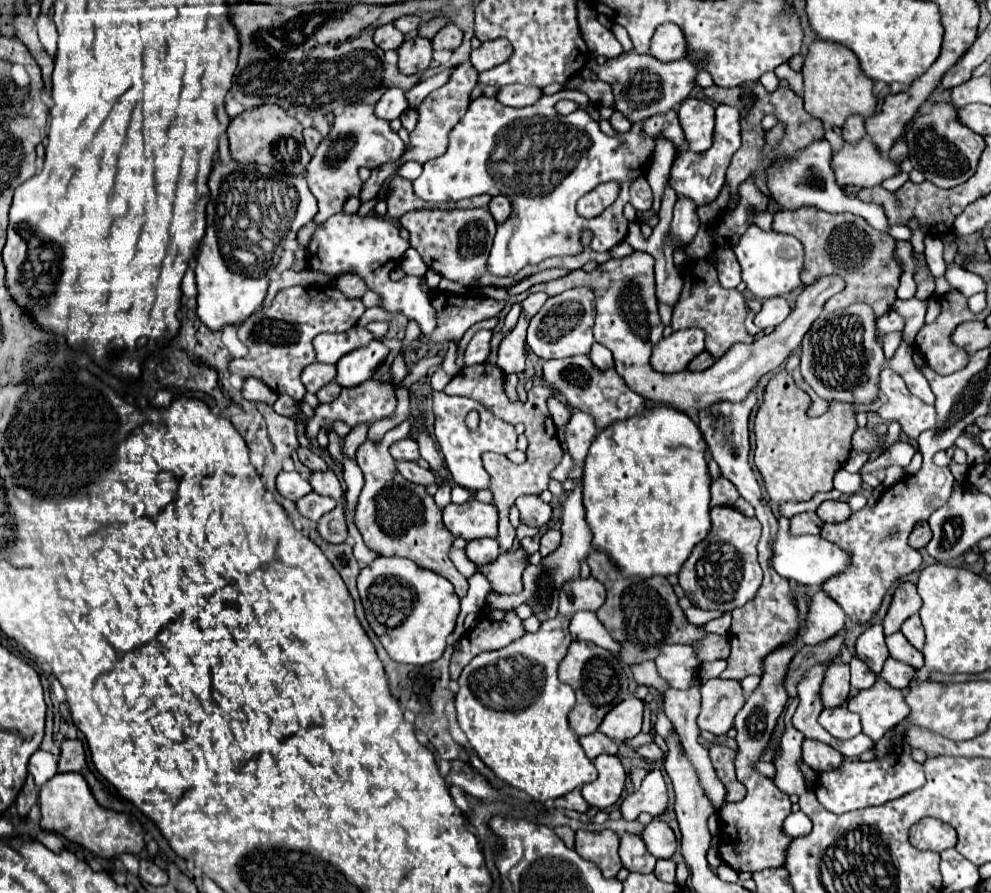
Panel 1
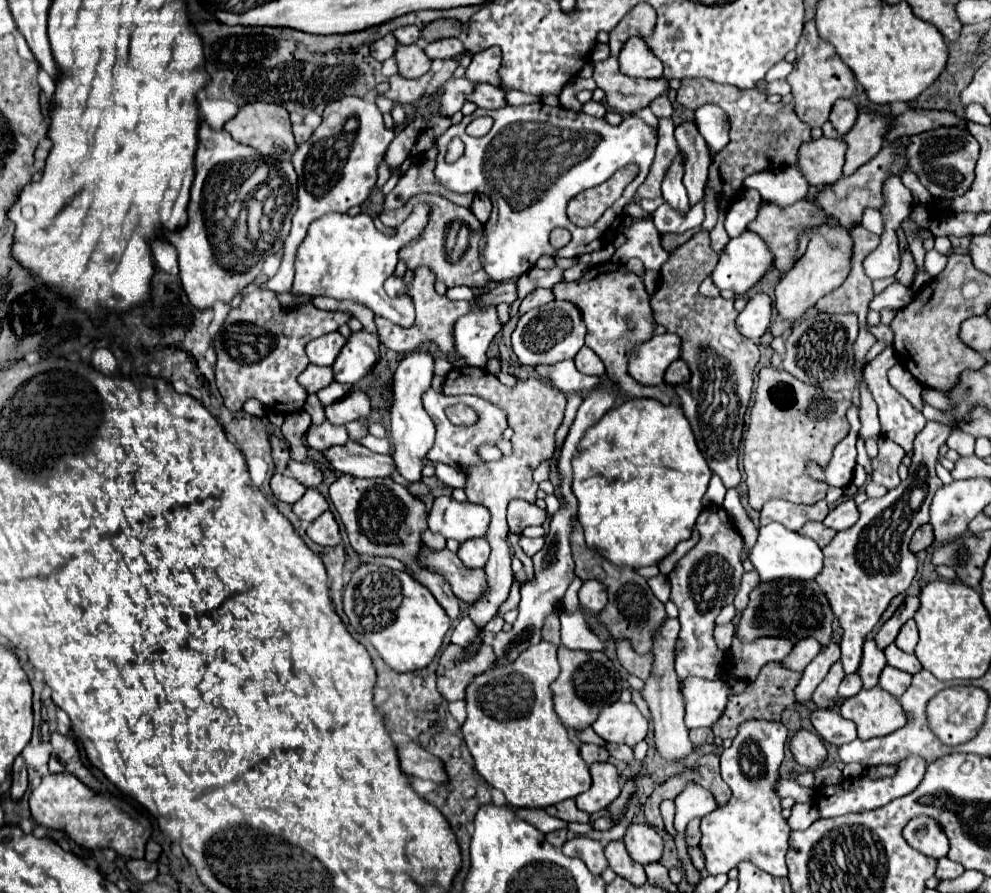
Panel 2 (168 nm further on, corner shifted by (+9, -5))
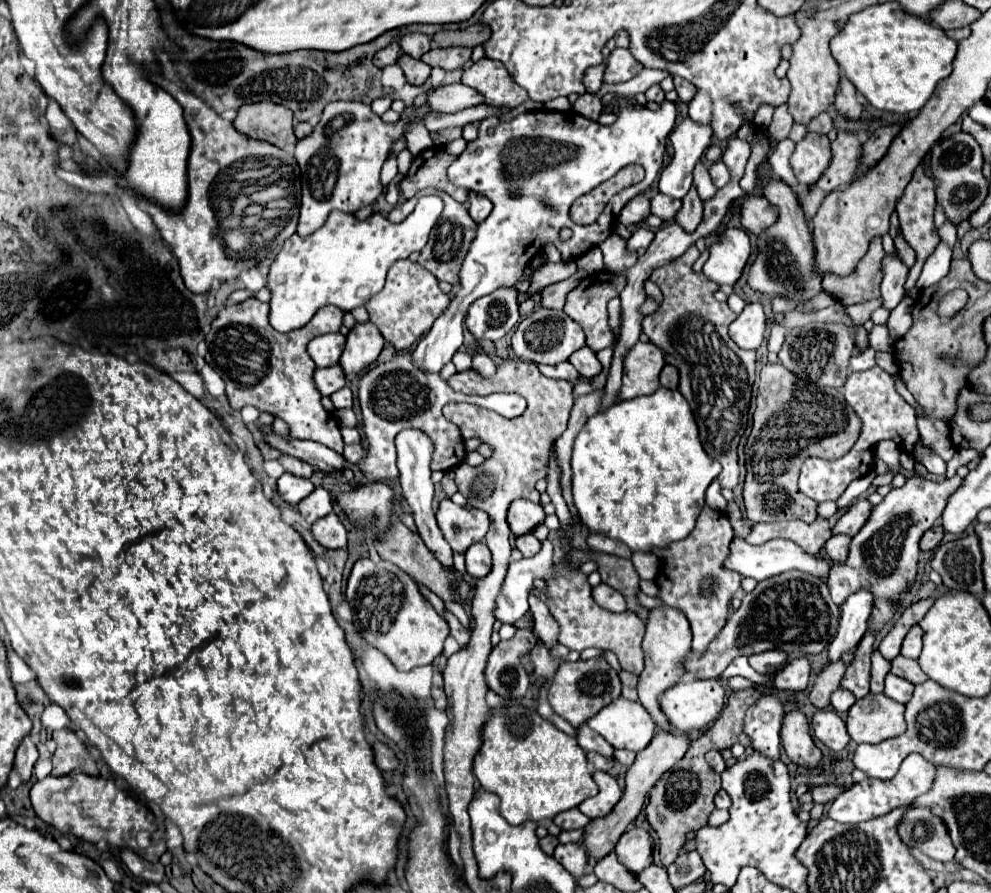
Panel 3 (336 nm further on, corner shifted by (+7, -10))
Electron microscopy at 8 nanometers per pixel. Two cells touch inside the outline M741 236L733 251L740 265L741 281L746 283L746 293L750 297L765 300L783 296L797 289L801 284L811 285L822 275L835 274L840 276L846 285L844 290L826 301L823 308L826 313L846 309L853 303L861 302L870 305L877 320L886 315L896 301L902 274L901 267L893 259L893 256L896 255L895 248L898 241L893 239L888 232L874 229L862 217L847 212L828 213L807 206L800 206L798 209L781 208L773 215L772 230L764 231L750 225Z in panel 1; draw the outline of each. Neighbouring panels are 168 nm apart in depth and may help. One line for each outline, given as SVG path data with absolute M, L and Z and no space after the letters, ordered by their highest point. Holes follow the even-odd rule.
M800 206L798 209L778 210L773 215L772 230L793 235L804 249L804 266L801 280L804 286L819 280L820 276L835 274L846 283L844 290L826 301L823 311L833 313L846 309L853 303L870 305L874 316L886 315L896 301L901 267L894 261L897 240L888 232L878 231L862 217L851 213L828 213L815 207Z
M754 225L741 236L733 251L740 265L741 281L746 283L746 293L750 297L765 300L786 295L800 287L804 249L796 237L774 230L764 231Z

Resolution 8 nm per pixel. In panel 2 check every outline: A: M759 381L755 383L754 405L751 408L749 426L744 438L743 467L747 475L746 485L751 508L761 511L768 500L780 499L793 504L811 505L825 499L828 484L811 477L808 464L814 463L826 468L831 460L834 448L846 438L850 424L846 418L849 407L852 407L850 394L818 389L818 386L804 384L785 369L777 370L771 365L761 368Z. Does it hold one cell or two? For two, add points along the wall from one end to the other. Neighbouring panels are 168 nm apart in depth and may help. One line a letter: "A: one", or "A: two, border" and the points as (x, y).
A: one

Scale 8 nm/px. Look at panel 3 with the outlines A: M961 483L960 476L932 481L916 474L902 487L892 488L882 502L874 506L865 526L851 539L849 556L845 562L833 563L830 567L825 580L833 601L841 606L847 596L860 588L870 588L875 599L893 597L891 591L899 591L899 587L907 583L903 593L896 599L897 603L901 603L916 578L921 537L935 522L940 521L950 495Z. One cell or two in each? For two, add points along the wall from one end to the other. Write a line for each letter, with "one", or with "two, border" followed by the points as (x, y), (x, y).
A: one

